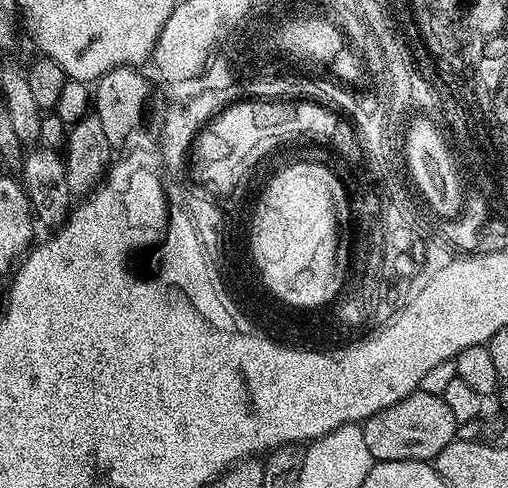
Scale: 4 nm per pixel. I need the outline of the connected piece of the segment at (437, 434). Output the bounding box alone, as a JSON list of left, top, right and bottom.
[364,391,459,462]

